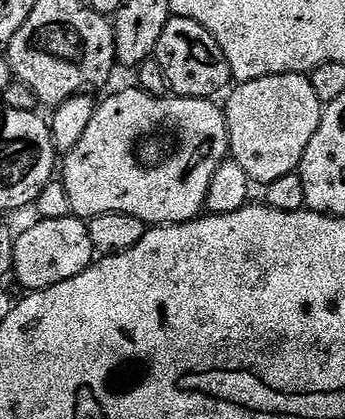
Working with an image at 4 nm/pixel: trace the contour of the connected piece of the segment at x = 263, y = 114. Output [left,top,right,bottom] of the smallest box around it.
[225,74,324,184]

